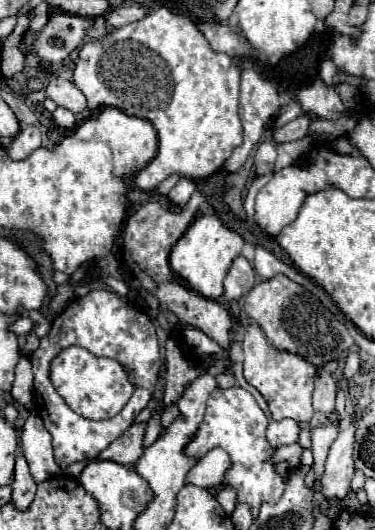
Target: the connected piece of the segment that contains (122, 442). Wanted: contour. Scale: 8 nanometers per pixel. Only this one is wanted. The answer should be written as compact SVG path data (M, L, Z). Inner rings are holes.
M147 423L131 425L119 439L115 439L105 451L101 451L99 459L111 459L121 465L133 465L143 455L143 439L145 439Z

